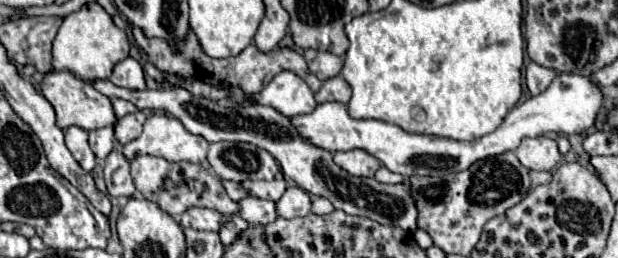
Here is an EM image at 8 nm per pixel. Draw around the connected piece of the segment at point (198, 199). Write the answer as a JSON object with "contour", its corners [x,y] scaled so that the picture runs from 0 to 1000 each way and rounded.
{"contour":[[[223,601],[210,624],[214,640],[214,694],[220,733],[236,764],[246,771],[262,818],[272,818],[278,841],[291,841],[304,802],[343,802],[356,833],[385,833],[388,795],[375,779],[359,717],[359,694],[350,686],[340,655],[330,655],[324,632],[275,632],[259,609],[246,601]]]}

